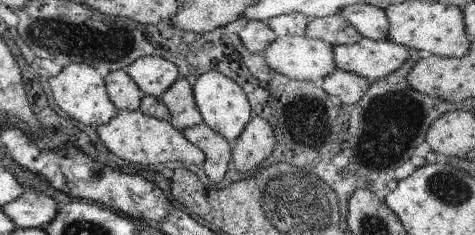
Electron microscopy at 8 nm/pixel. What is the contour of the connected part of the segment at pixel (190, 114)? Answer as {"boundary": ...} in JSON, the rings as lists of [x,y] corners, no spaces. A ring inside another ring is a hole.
{"boundary":[[[181,76],[162,96],[161,99],[170,113],[170,124],[179,131],[203,123],[193,95],[193,80]]]}

